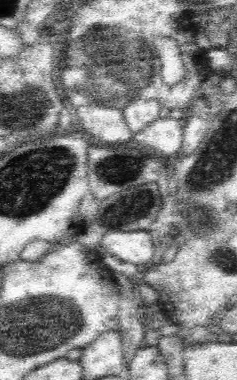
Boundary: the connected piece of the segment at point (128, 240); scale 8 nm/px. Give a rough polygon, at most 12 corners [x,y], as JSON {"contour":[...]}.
{"contour":[[108,229],[102,247],[126,265],[154,257],[150,231]]}

